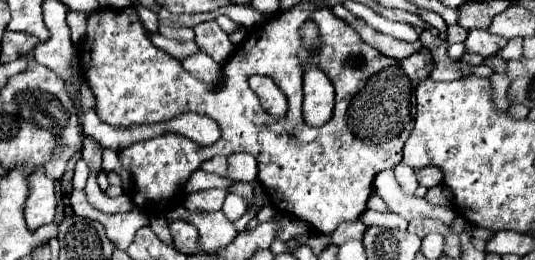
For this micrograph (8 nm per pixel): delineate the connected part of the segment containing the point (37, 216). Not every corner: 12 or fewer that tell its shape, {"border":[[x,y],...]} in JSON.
{"border":[[28,175],[24,219],[30,231],[52,223],[54,181]]}

